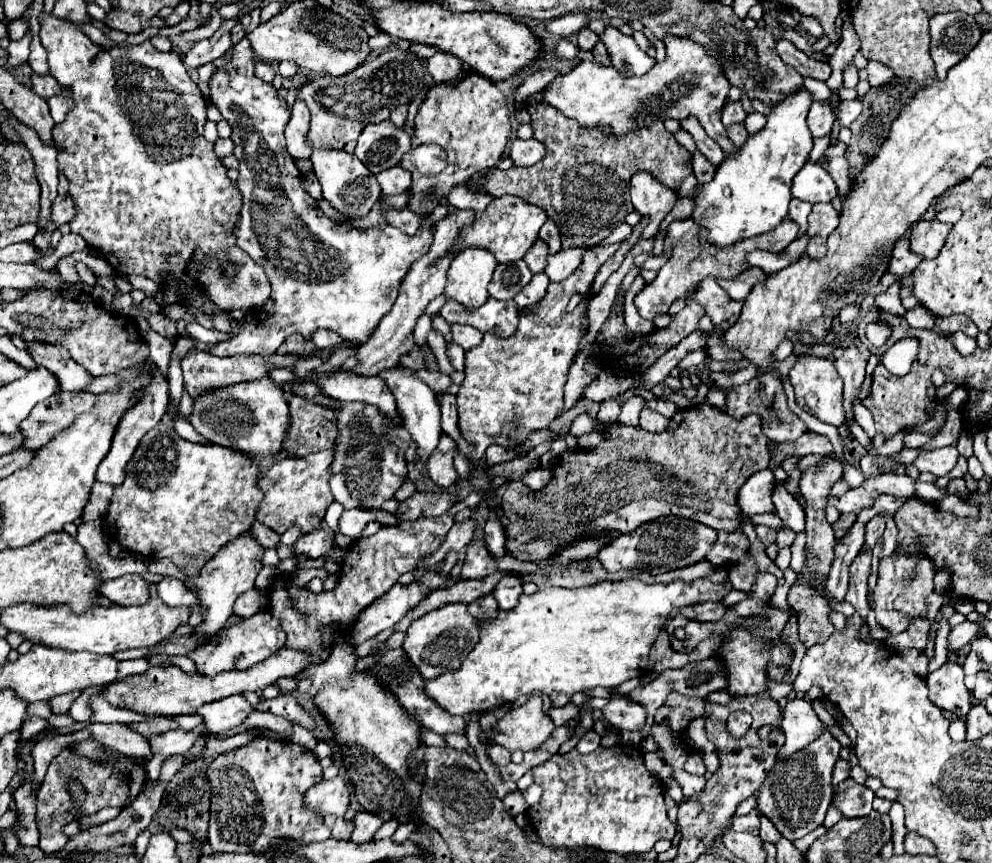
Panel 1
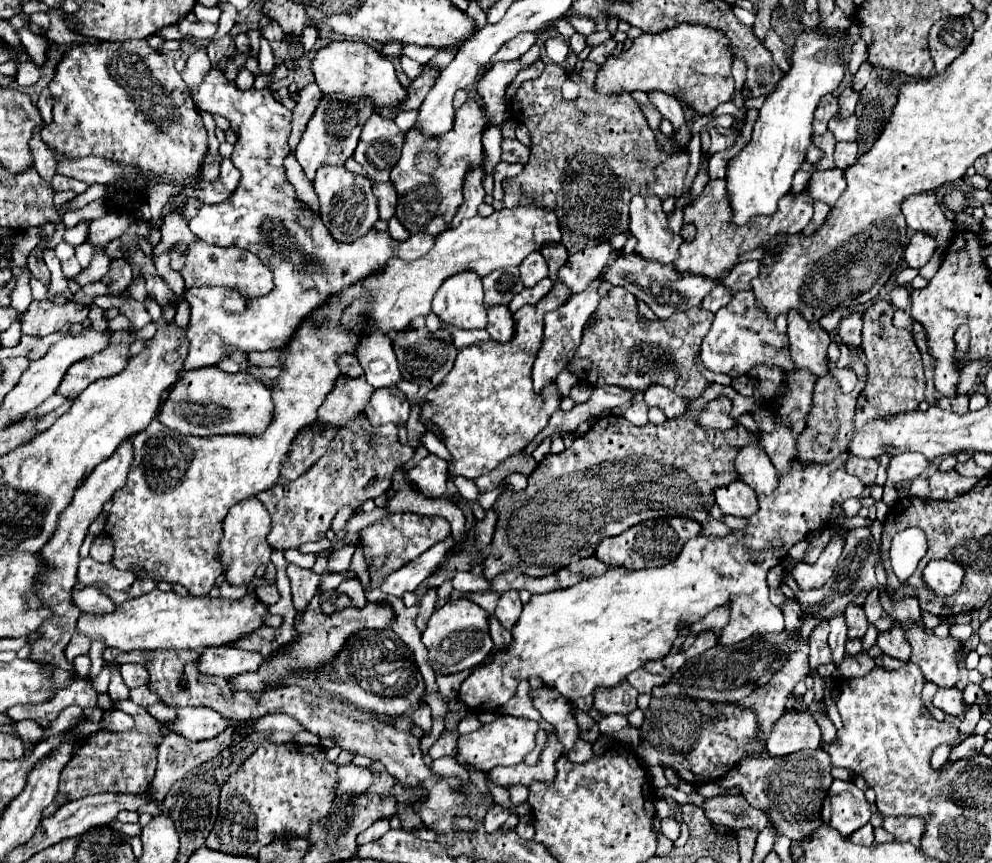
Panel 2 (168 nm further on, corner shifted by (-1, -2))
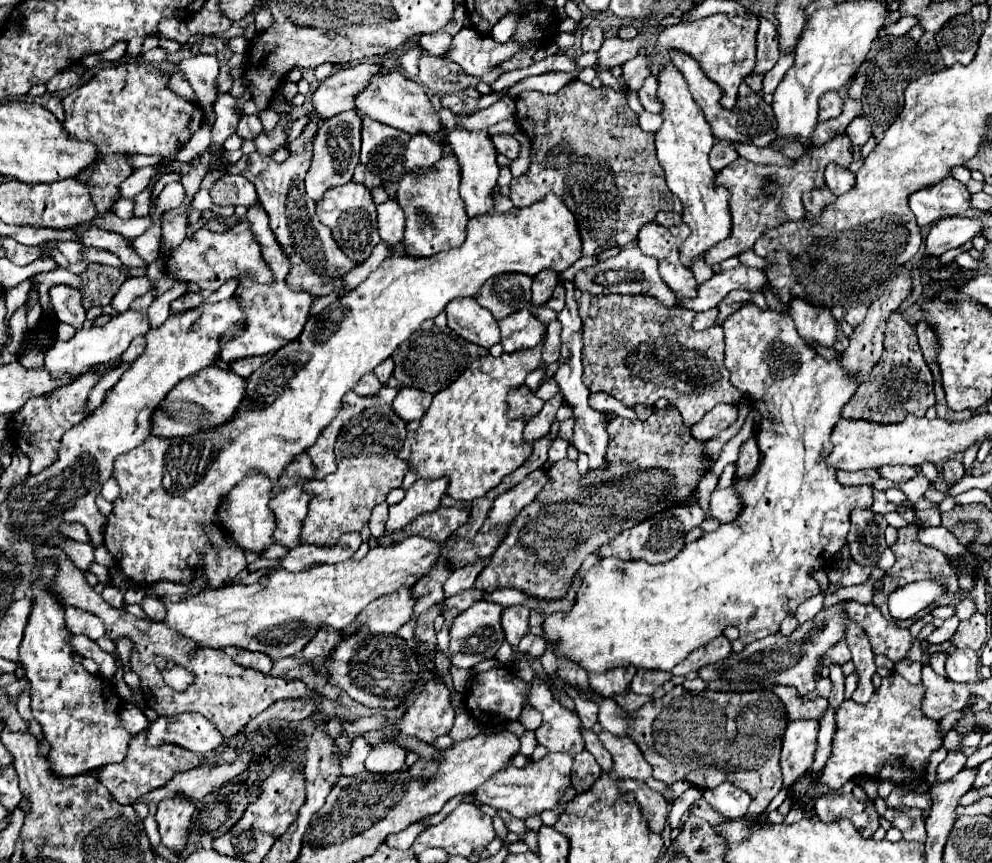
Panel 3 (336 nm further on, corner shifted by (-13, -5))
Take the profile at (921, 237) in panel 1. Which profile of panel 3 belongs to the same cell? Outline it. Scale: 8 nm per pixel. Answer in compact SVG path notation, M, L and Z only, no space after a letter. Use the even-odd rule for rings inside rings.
M949 178L933 188L923 188L921 192L909 196L909 206L917 218L917 224L923 228L941 218L965 214L971 208L971 194L965 184Z

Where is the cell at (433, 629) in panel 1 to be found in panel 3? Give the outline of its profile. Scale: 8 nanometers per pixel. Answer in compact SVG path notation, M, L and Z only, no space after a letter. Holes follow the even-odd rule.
M475 602L469 610L461 612L453 618L449 638L451 638L451 664L457 668L473 668L477 662L493 658L499 650L499 646L505 640L503 628L501 628L501 612L503 606L493 602Z

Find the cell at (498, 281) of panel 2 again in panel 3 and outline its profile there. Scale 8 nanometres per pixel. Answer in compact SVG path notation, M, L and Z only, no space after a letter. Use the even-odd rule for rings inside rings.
M501 274L485 282L481 292L475 294L477 302L491 310L501 320L517 310L531 308L531 276L525 274Z

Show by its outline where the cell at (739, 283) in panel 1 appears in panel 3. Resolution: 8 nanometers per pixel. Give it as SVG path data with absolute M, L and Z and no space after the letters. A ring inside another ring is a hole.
M717 308L707 310L707 312L701 312L701 314L697 314L695 320L693 320L693 328L695 328L695 330L709 328L709 326L715 324L715 320L717 320Z

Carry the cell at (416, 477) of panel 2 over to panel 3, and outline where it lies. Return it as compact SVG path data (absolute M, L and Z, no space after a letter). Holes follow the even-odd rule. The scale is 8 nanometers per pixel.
M543 342L533 350L517 350L499 358L477 358L449 388L437 392L421 426L409 432L399 456L409 460L411 470L419 472L419 480L407 490L405 498L389 506L387 532L399 530L421 514L435 512L441 506L441 496L447 492L455 500L475 500L495 488L503 476L517 470L533 454L533 442L523 440L525 418L511 420L507 416L509 390L525 384L525 376L541 362ZM443 476L443 478L441 478ZM449 476L449 478L447 478ZM435 478L435 480L425 480Z

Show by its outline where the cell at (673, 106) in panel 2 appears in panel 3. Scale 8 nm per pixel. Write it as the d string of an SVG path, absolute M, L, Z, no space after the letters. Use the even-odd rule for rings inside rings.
M651 74L651 76L645 80L645 84L641 86L641 90L639 90L639 100L641 100L643 108L645 108L647 112L653 112L653 114L661 114L661 110L663 110L663 104L661 104L661 100L659 100L659 96L657 96L657 86L659 86L657 76Z

